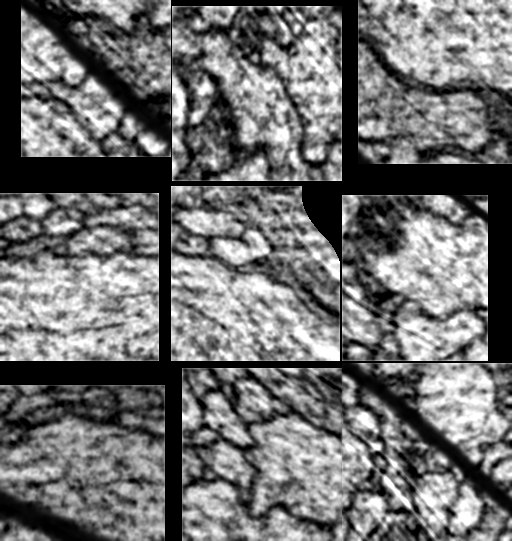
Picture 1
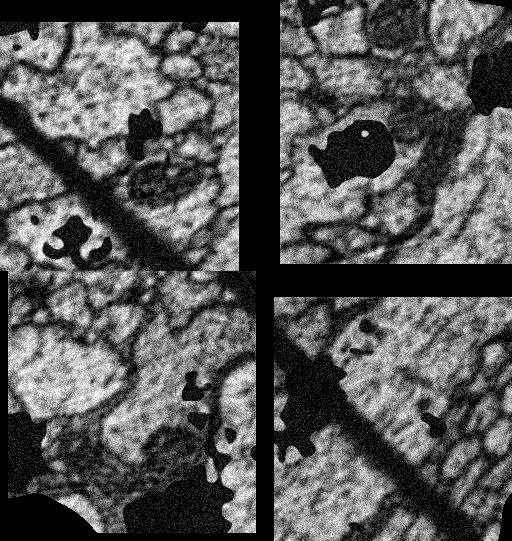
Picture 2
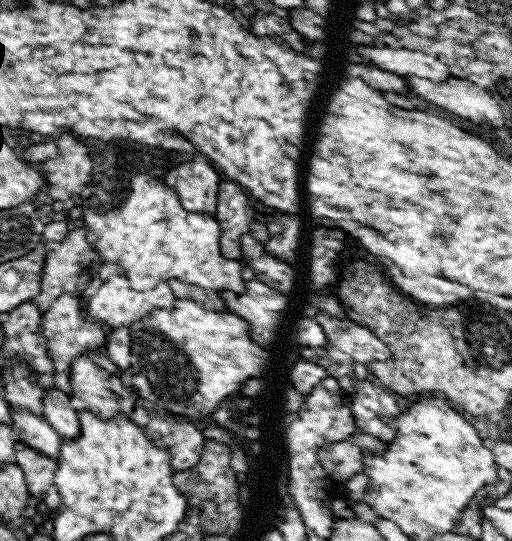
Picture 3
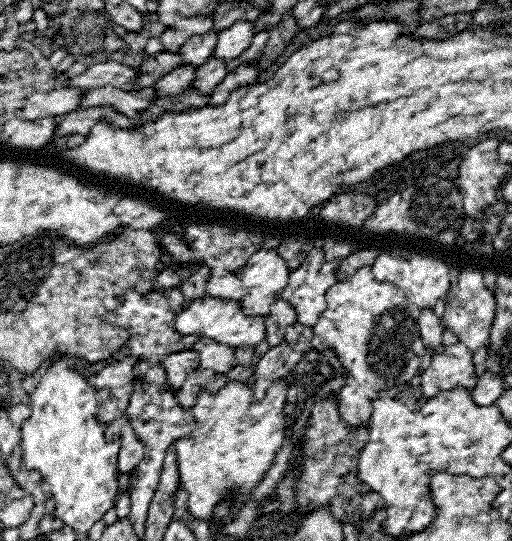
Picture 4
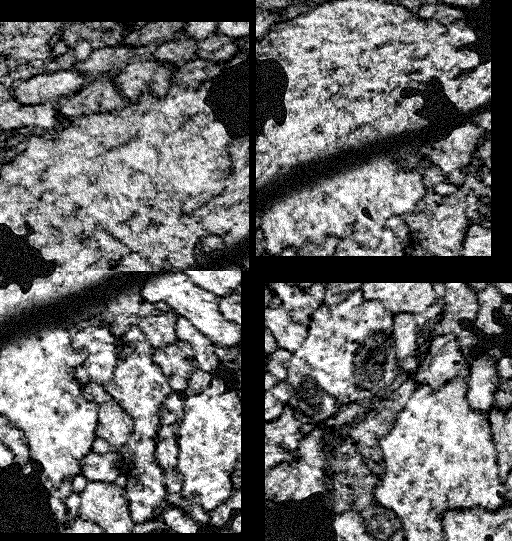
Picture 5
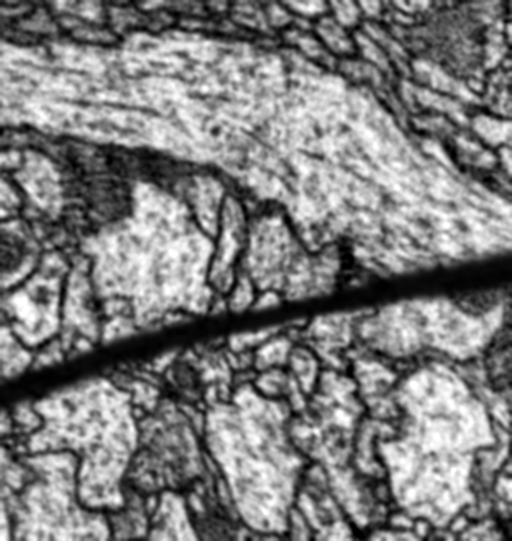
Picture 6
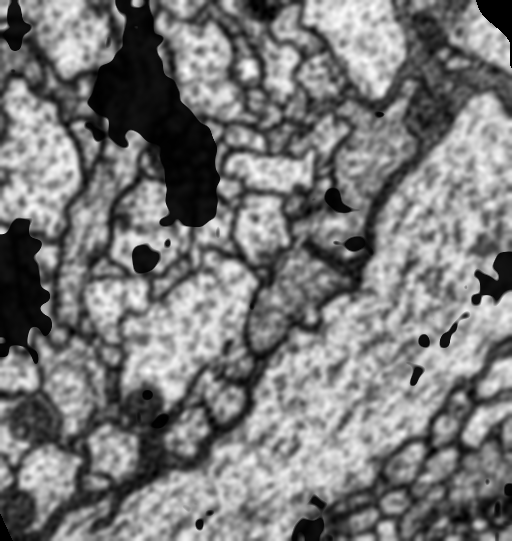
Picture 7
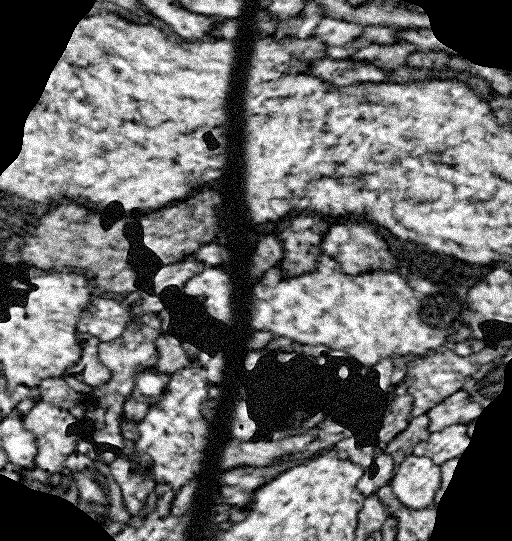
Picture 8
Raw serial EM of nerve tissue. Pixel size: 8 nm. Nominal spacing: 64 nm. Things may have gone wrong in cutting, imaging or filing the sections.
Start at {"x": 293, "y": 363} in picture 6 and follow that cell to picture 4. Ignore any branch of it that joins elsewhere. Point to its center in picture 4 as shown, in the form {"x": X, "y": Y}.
{"x": 180, "y": 366}

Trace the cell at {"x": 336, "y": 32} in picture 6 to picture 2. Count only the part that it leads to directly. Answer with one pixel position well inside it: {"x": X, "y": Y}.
{"x": 484, "y": 412}

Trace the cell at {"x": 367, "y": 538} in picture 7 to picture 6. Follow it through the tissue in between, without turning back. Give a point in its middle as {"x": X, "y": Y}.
{"x": 310, "y": 4}

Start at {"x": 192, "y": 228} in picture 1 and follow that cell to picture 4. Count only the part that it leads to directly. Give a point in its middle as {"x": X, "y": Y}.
{"x": 57, "y": 102}

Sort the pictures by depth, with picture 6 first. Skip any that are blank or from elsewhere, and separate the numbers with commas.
6, 4, 3, 2, 5, 8, 1, 7

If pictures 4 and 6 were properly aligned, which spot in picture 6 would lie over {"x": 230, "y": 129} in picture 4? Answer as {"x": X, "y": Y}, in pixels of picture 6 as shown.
{"x": 299, "y": 88}

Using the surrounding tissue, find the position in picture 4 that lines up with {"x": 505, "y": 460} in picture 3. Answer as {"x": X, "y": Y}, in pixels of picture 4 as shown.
{"x": 12, "y": 437}

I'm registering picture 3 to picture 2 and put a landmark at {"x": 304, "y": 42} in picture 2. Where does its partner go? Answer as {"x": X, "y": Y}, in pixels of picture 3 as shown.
{"x": 21, "y": 311}

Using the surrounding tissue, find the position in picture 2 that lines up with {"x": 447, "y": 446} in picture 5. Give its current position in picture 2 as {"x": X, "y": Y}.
{"x": 118, "y": 84}

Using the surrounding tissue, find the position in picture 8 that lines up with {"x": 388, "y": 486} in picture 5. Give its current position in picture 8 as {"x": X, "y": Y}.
{"x": 238, "y": 528}

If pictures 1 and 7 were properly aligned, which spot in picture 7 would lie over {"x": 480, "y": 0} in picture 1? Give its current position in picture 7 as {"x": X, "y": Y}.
{"x": 478, "y": 222}

